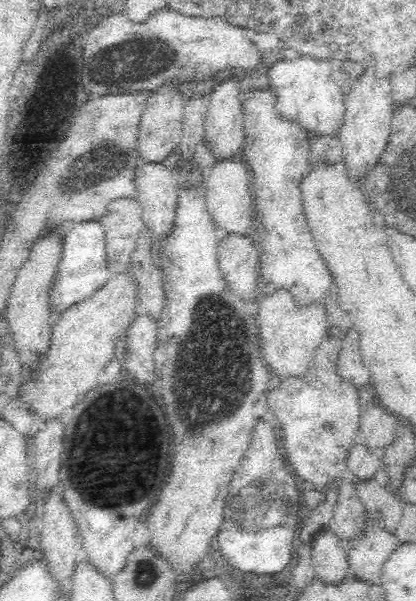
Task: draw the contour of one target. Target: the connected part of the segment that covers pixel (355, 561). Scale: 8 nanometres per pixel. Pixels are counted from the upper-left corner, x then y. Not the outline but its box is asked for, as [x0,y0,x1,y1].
[345,518,397,585]

